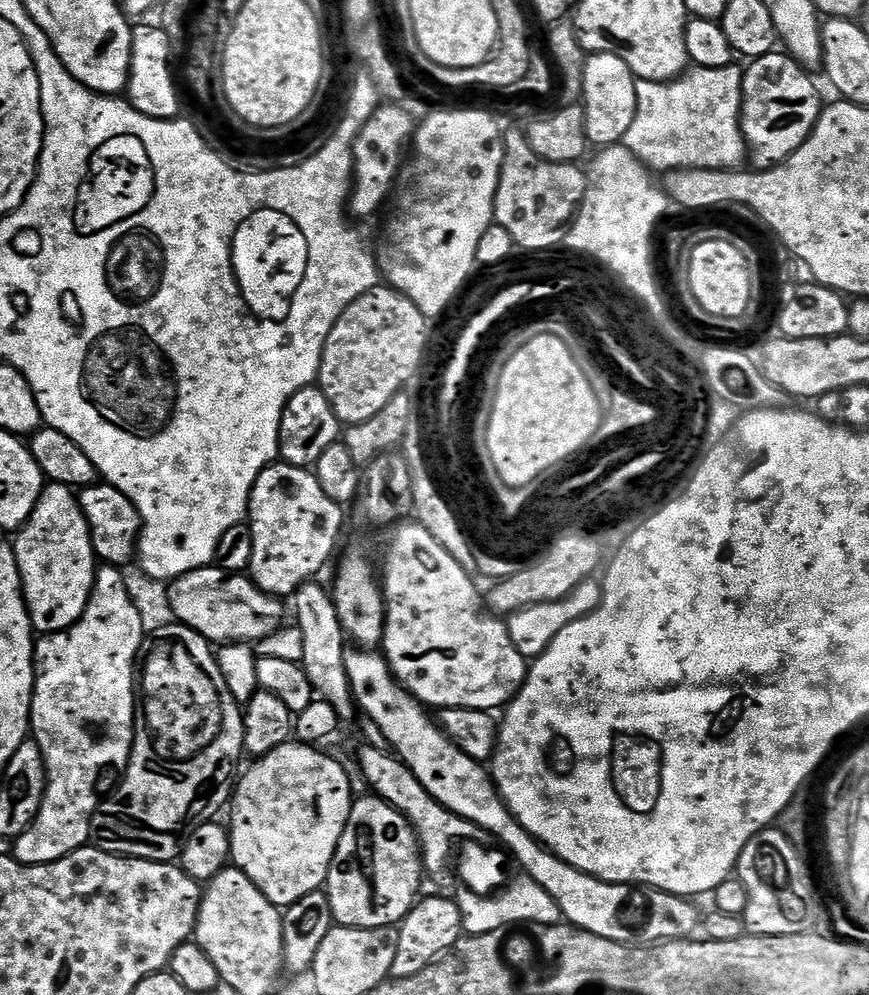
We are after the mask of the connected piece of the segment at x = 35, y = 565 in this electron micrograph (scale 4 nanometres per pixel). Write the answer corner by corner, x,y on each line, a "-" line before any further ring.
49,483
30,518
15,533
14,547
33,629
40,634
61,632
78,622
96,587
98,557
77,493
66,485

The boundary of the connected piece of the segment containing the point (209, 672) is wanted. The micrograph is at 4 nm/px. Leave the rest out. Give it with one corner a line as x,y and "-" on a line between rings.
171,622
165,628
160,628
156,632
156,637
151,637
146,648
146,655
142,660
142,671
138,676
138,692
142,699
138,704
138,715
136,718
136,737
132,743
132,756
128,760
128,769
119,784
116,785
111,794
105,795
100,801
99,808
92,816
91,839
95,847
103,852
110,852
118,856
133,856
139,860
153,860
159,864
170,864
179,861
180,852
184,848
184,843
190,838
192,831
198,826
215,821
220,811
225,811
230,797
234,791
234,773
237,771
236,763
240,756
245,755
244,751
244,713
241,705
236,703
234,694
226,686
226,678
222,678
222,670
216,661
216,652
213,645
208,643
208,639
199,636
194,629
188,628
179,622

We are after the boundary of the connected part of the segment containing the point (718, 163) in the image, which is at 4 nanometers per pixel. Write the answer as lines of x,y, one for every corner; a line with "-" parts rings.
739,67
697,68
684,73
668,83
636,81
638,110
630,130
626,130
622,144
645,167
656,174
677,172
680,168
694,170
736,170
746,160
744,131
740,129
740,107
742,106
742,82
744,73

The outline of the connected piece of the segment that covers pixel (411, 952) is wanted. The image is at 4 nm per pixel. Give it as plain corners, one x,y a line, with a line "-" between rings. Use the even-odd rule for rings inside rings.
440,896
425,898
413,905
398,926
394,963
391,967
393,979
420,973
426,966
450,952
453,945
461,939
462,914
455,899

